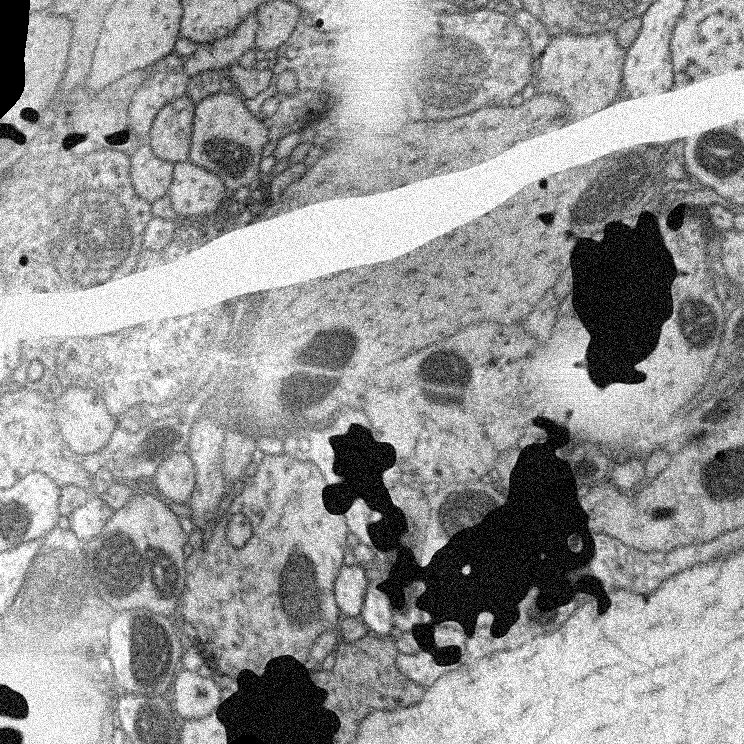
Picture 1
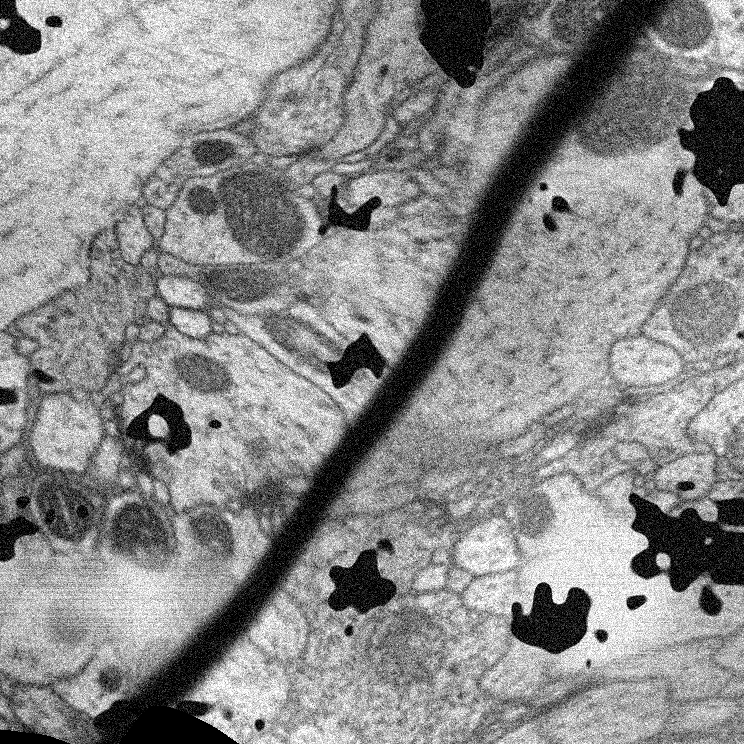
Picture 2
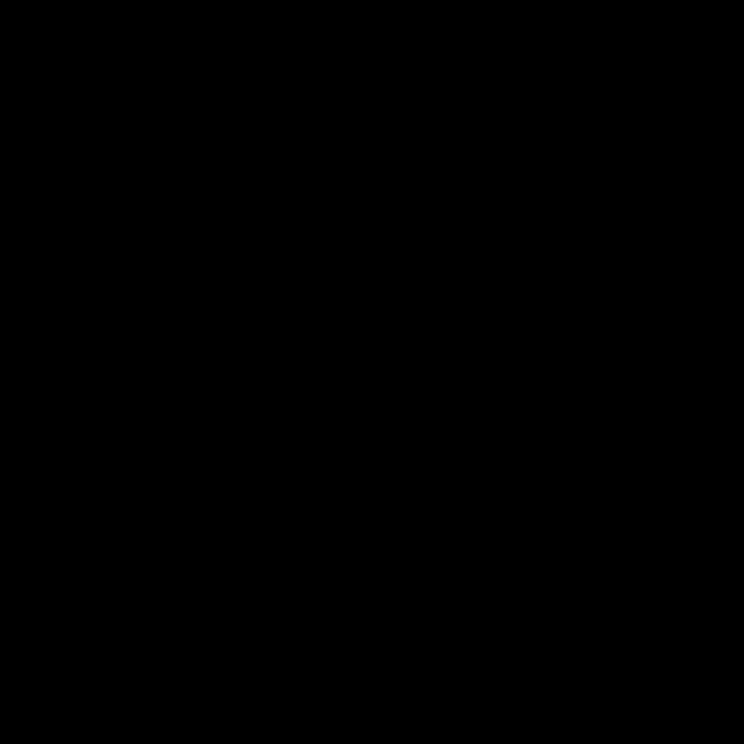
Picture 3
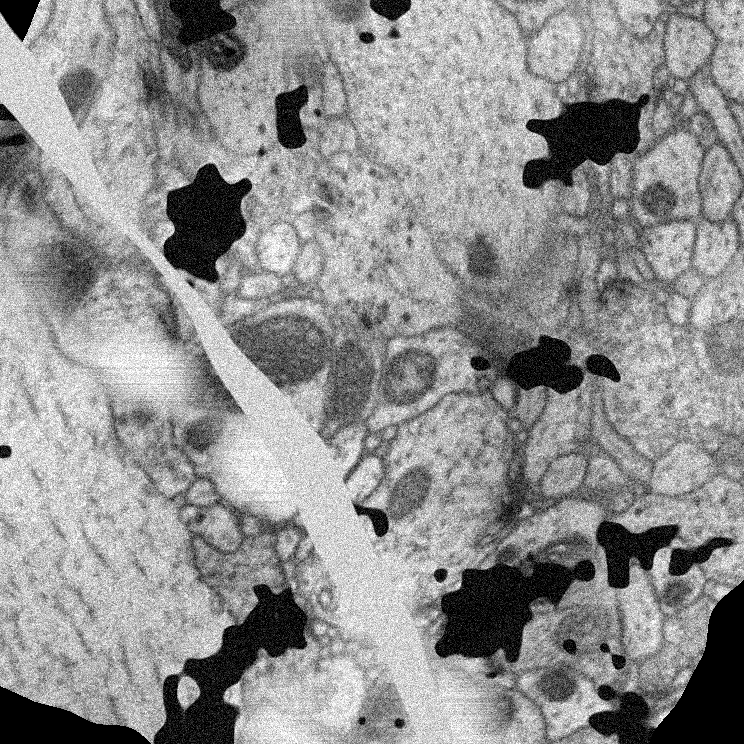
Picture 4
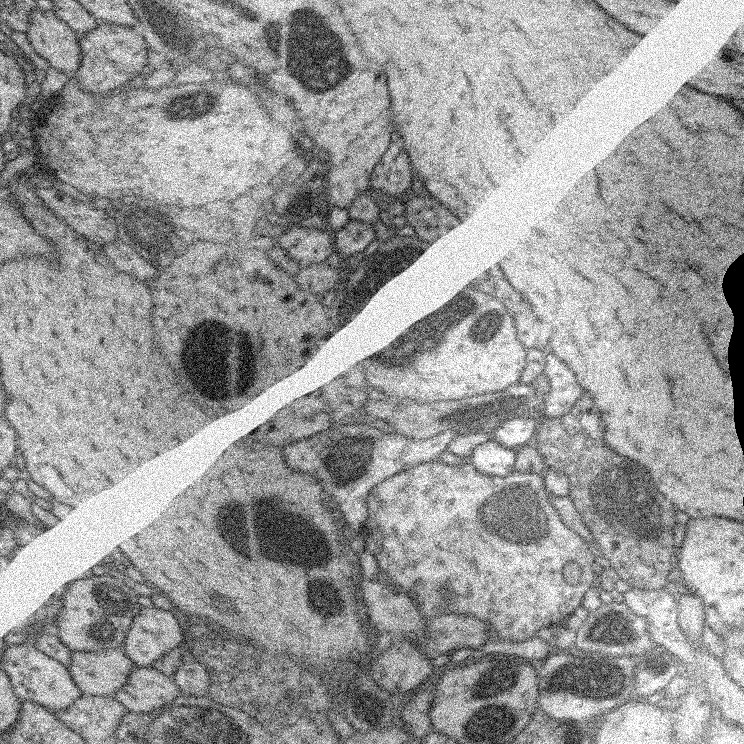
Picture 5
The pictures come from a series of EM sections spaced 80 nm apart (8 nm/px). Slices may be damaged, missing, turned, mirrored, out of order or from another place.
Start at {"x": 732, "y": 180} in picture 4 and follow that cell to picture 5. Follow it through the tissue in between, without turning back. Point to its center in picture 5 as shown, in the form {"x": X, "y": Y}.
{"x": 97, "y": 673}

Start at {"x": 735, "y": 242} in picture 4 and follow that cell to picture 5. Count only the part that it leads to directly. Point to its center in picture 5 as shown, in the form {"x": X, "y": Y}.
{"x": 148, "y": 688}

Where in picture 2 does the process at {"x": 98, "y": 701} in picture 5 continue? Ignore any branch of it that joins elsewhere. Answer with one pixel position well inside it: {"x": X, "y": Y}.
{"x": 518, "y": 677}

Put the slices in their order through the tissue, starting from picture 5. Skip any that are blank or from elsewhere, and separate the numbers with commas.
5, 1, 2, 4

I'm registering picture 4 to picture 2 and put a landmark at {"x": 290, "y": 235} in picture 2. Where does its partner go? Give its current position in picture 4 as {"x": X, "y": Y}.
{"x": 311, "y": 323}

